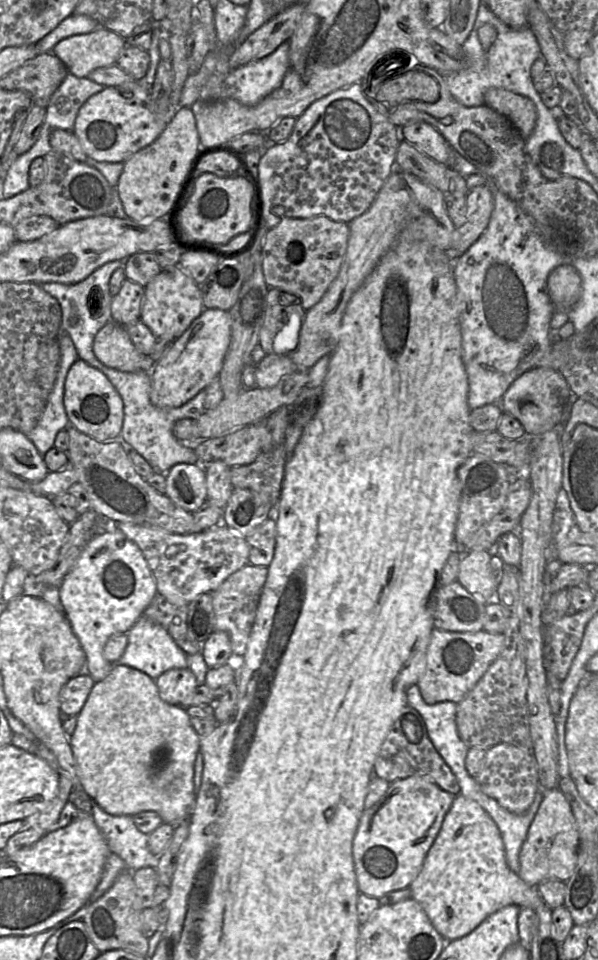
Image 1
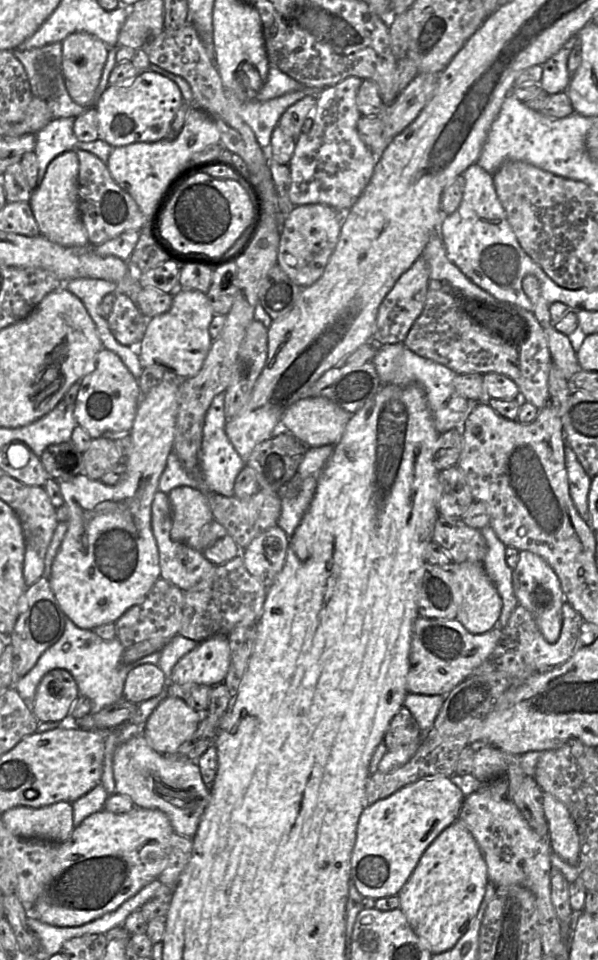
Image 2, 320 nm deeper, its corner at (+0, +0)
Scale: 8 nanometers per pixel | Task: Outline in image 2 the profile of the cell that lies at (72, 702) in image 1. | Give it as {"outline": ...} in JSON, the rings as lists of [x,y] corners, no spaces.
{"outline":[[[51,670],[36,689],[32,713],[39,722],[60,722],[71,714],[78,696],[77,684],[67,670]]]}

